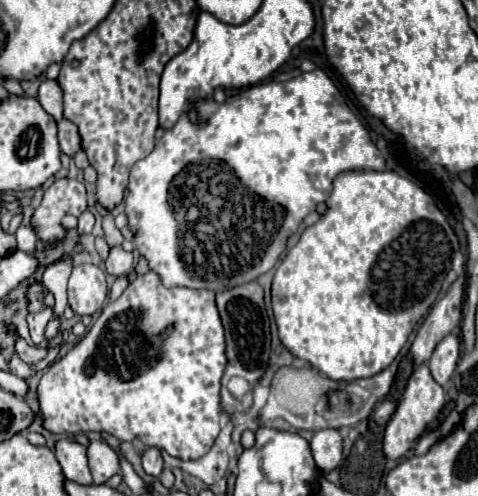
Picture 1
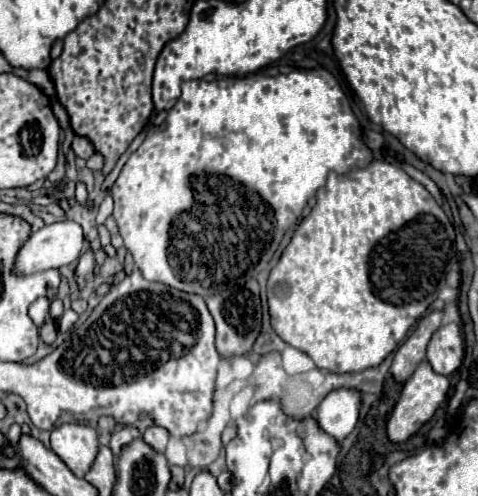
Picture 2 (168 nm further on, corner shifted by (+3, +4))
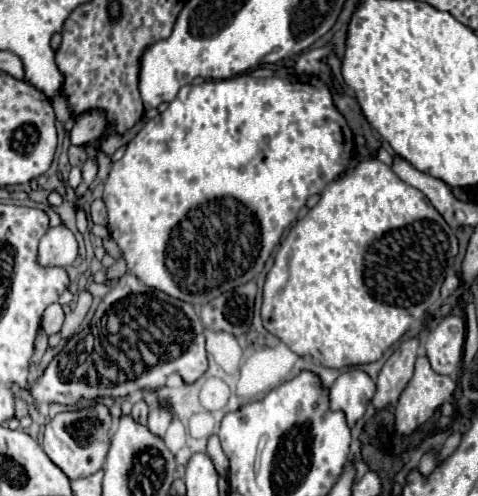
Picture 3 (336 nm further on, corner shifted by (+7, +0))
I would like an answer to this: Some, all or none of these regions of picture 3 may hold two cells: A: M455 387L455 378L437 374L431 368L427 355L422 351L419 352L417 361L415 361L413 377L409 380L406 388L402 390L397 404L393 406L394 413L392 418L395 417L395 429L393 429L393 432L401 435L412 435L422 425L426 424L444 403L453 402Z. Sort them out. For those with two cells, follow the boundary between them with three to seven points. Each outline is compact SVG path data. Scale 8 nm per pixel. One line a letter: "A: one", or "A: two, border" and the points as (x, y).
A: one

